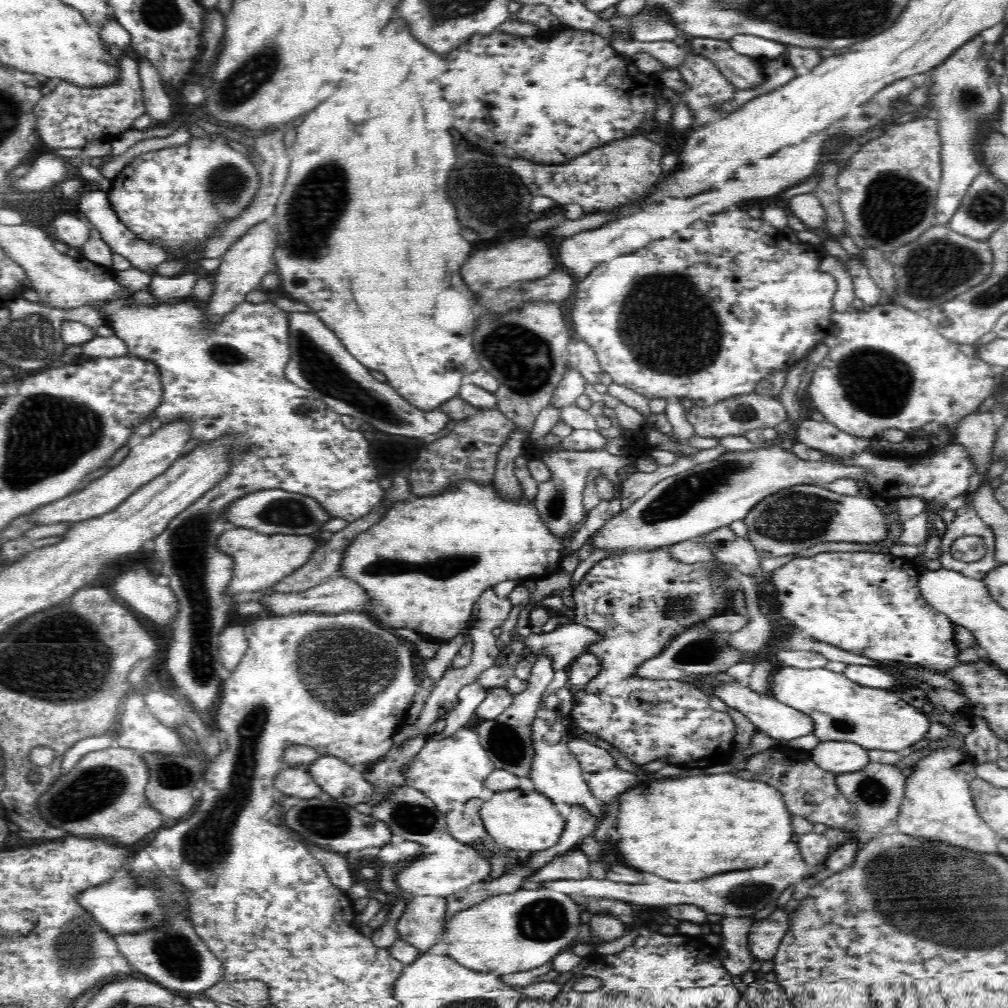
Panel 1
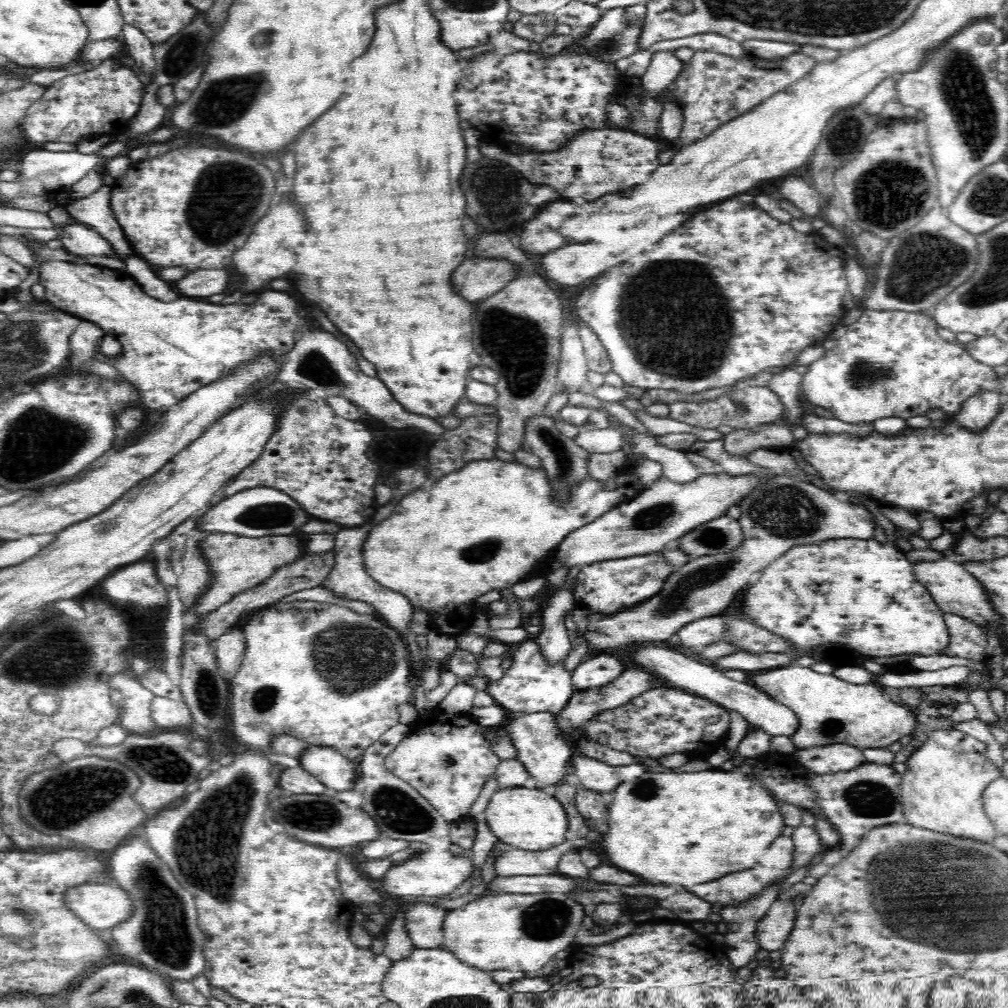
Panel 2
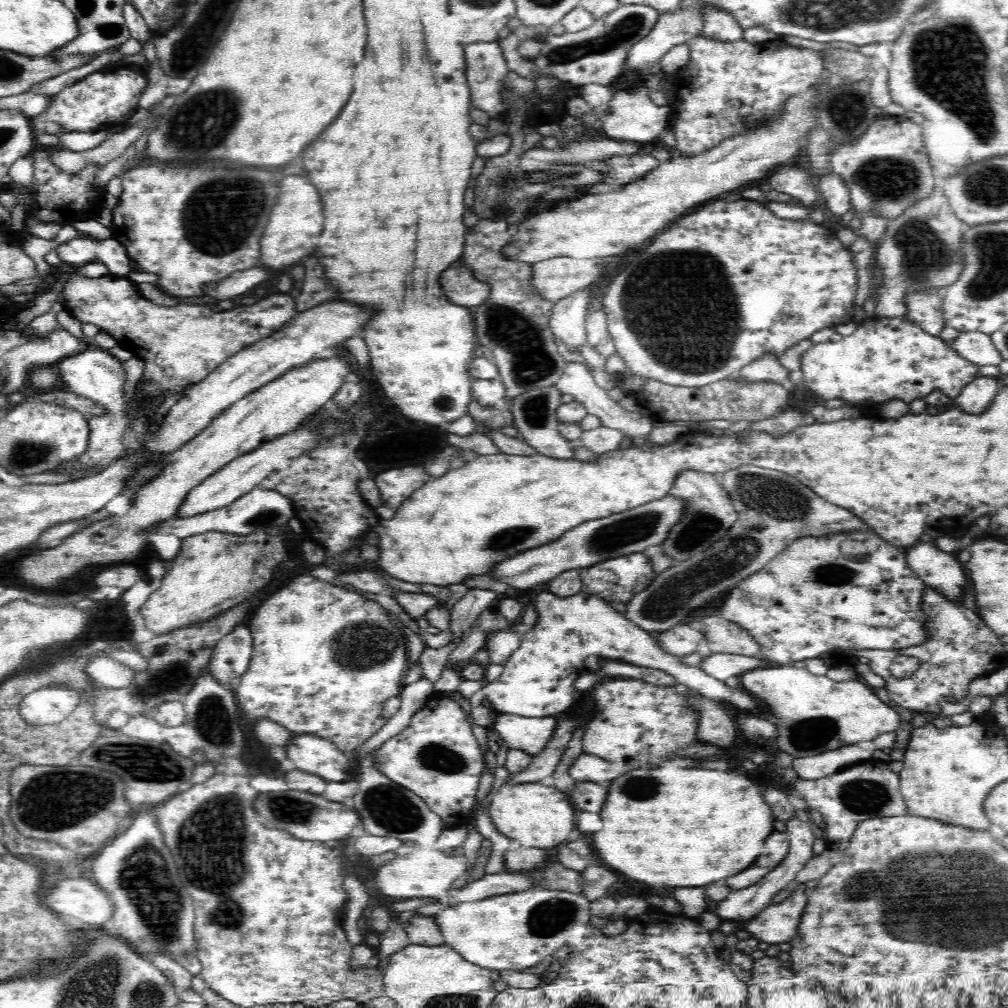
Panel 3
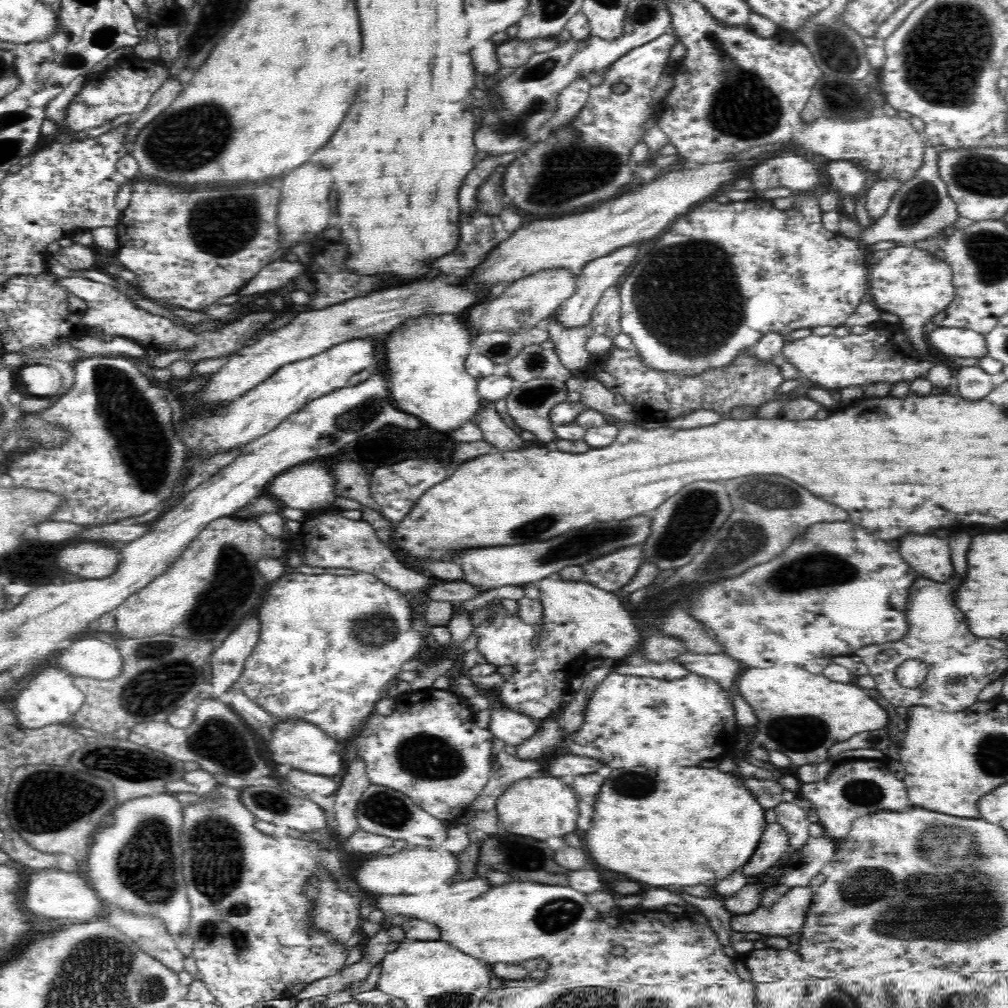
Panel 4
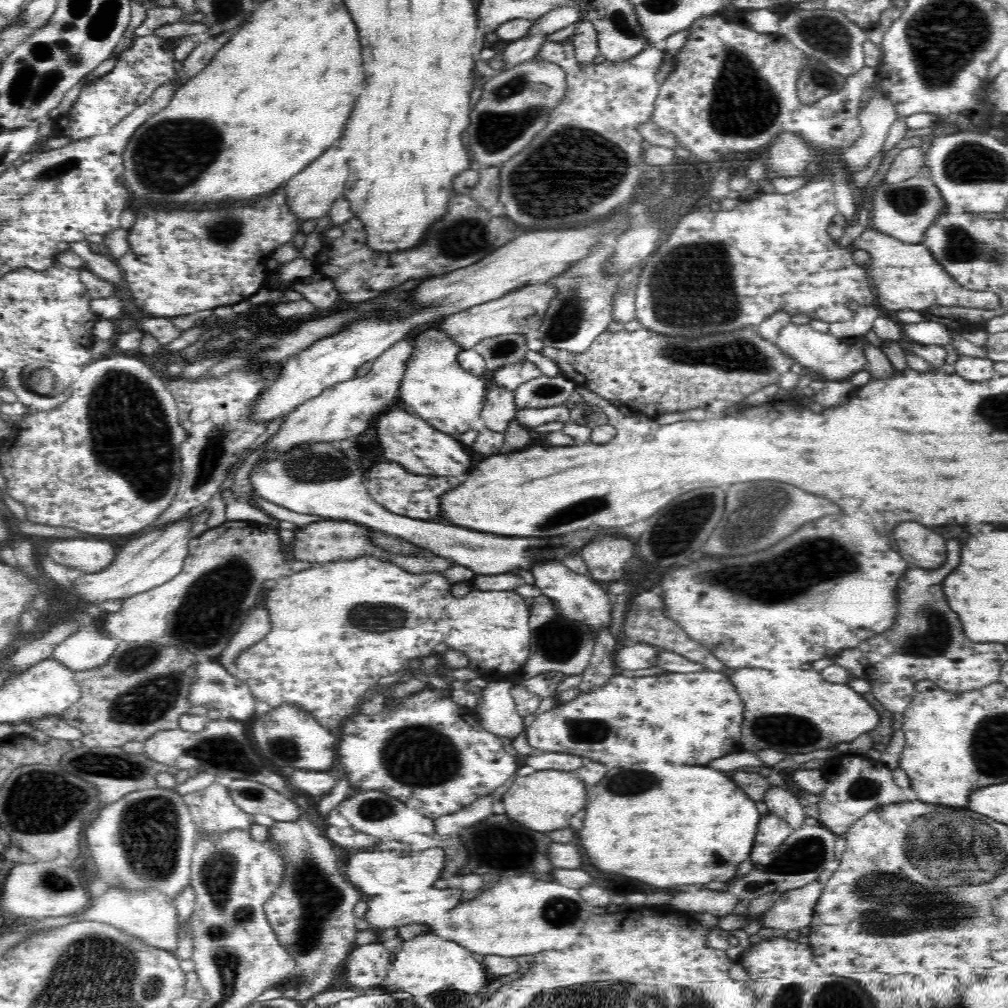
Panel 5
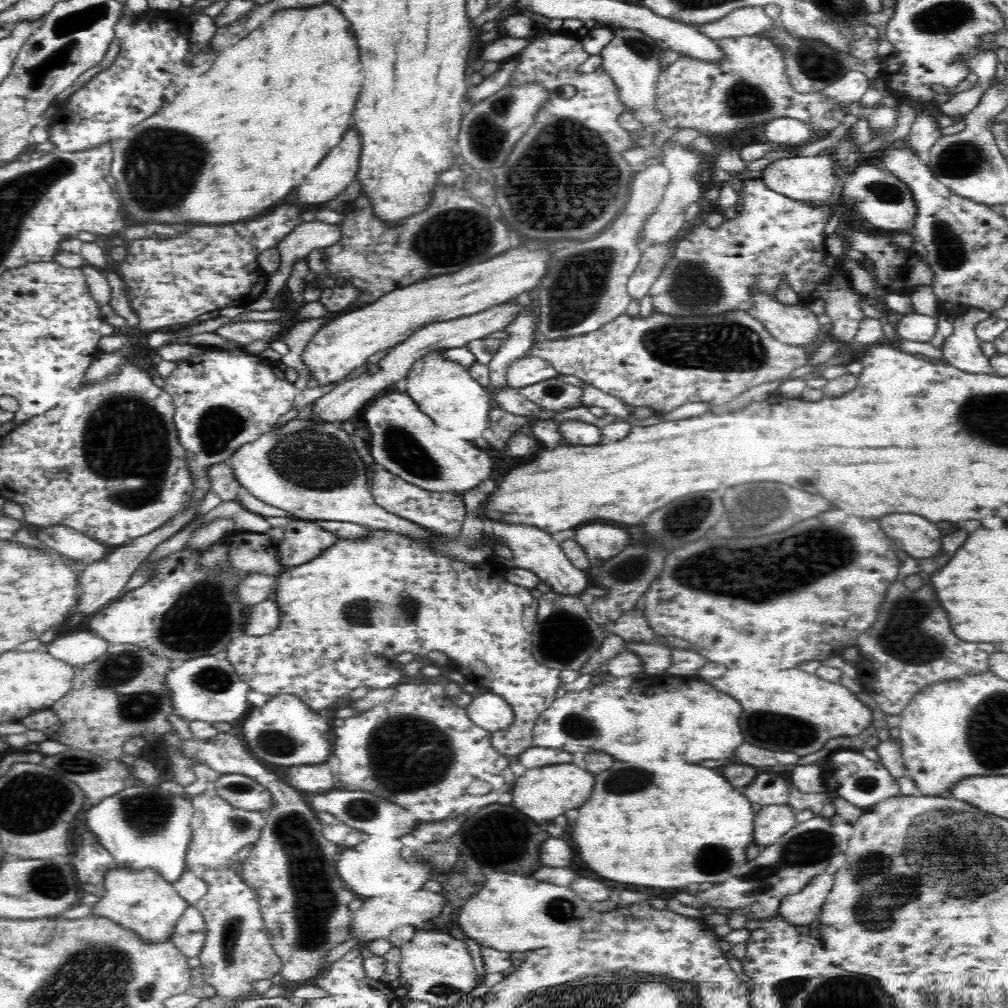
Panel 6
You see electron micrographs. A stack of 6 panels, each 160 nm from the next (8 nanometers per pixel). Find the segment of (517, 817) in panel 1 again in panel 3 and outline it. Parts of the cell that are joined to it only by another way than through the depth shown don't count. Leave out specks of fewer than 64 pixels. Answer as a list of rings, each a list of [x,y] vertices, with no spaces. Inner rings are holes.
[[[539,783],[503,785],[489,802],[488,811],[495,827],[504,836],[518,840],[522,846],[552,848],[568,838],[574,830],[574,810],[566,794],[552,786]]]

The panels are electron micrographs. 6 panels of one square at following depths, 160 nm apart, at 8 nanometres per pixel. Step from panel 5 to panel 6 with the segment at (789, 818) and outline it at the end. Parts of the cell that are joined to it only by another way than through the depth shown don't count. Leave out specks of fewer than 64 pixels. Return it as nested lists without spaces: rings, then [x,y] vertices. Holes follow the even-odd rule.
[[[760,771],[752,784],[742,788],[742,794],[750,802],[762,806],[786,804],[790,799],[790,787],[787,780],[780,778],[777,773]]]

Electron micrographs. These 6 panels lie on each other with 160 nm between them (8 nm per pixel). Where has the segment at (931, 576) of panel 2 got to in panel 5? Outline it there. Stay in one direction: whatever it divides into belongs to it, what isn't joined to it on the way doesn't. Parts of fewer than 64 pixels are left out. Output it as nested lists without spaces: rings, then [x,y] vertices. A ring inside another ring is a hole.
[[[902,522],[892,530],[898,552],[909,568],[938,568],[946,562],[946,540],[918,522]]]

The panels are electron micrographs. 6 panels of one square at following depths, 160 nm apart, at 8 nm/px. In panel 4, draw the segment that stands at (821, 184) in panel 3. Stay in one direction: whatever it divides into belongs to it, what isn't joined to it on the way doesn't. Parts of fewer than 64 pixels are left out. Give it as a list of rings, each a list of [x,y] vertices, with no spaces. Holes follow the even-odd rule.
[[[850,160],[830,161],[828,174],[830,174],[831,188],[837,188],[839,199],[843,200],[845,196],[858,195],[860,190],[868,182],[866,169],[860,169],[862,165]]]

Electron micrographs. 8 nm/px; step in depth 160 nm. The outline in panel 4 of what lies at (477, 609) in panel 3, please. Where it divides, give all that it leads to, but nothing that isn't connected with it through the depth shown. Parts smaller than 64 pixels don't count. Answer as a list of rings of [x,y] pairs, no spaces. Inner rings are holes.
[[[633,516],[633,518],[624,521],[589,524],[550,538],[548,542],[464,549],[450,557],[449,560],[462,567],[464,574],[461,580],[470,584],[487,585],[489,589],[507,584],[521,586],[554,576],[567,566],[582,566],[585,562],[604,556],[613,550],[640,544],[648,538],[648,534],[650,534],[650,518],[648,516]]]

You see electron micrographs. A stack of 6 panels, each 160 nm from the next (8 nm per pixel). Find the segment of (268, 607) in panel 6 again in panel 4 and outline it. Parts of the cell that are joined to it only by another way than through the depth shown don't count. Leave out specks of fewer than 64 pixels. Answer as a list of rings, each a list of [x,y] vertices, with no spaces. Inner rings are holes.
[[[251,617],[244,619],[238,625],[238,628],[226,637],[226,640],[221,641],[220,646],[214,650],[209,660],[212,676],[209,685],[209,699],[218,699],[221,694],[224,694],[240,678],[244,663],[258,644],[259,638],[260,619],[258,617]]]

